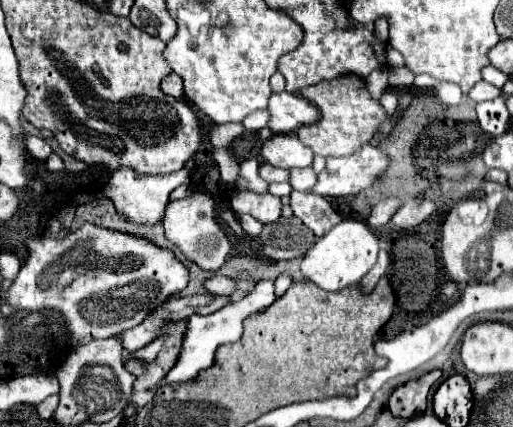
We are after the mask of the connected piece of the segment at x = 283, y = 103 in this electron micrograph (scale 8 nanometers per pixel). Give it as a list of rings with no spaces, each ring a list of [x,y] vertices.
[[[289,92],[271,94],[267,112],[269,112],[267,126],[275,134],[297,132],[299,126],[313,124],[319,118],[319,112],[313,104],[309,104],[303,96]]]

